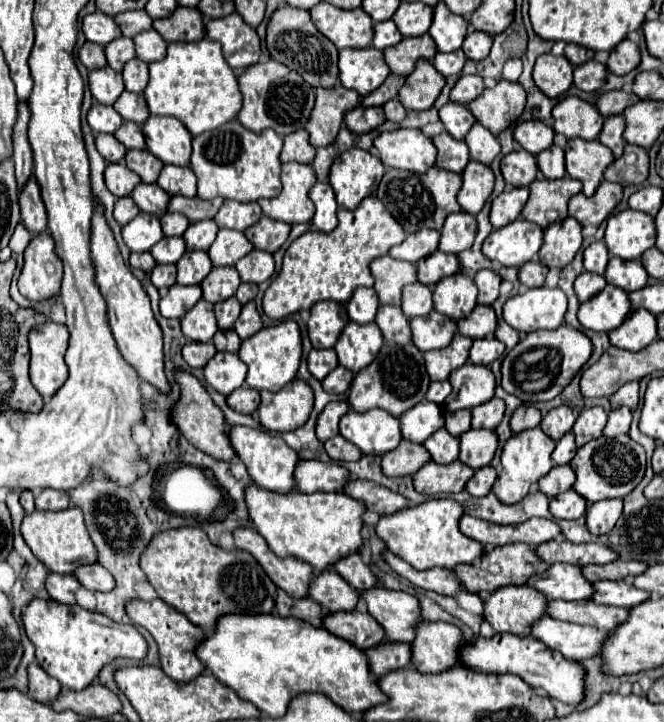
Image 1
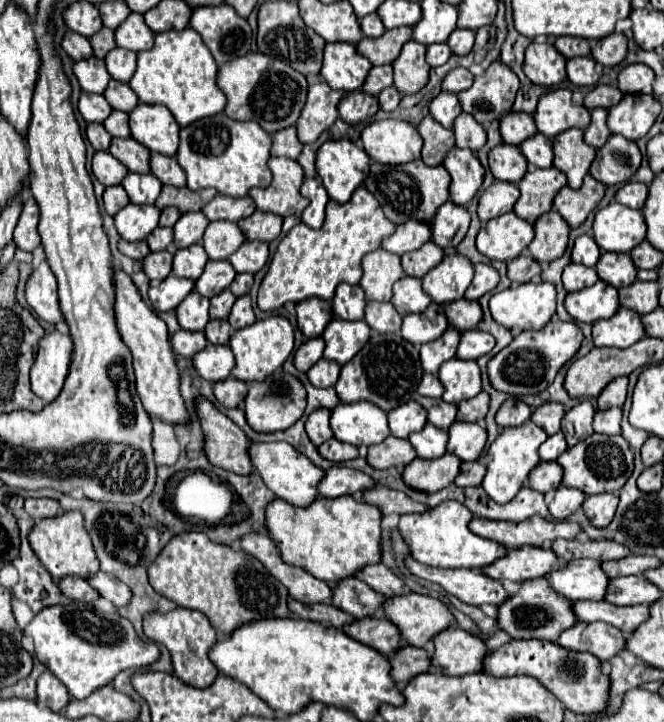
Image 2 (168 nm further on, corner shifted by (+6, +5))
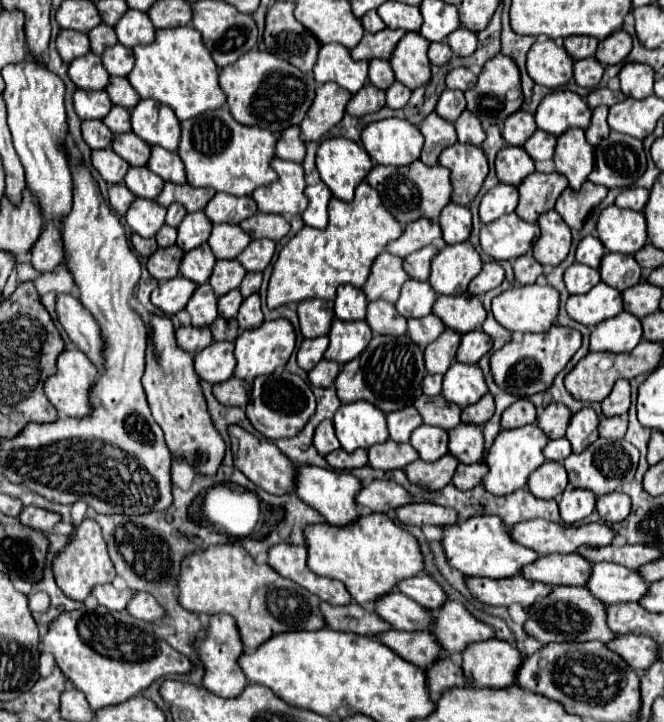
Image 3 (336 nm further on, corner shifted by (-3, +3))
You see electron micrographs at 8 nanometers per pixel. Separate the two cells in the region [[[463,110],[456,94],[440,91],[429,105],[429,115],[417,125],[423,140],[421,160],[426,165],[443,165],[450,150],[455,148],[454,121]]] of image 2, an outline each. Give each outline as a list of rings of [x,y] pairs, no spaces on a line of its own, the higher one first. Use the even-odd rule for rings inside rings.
[[[440,91],[429,105],[429,116],[447,129],[453,129],[454,121],[462,112],[457,95],[450,92]]]
[[[429,115],[417,125],[417,129],[423,140],[421,160],[432,167],[443,165],[446,156],[456,145],[453,129],[444,128]]]

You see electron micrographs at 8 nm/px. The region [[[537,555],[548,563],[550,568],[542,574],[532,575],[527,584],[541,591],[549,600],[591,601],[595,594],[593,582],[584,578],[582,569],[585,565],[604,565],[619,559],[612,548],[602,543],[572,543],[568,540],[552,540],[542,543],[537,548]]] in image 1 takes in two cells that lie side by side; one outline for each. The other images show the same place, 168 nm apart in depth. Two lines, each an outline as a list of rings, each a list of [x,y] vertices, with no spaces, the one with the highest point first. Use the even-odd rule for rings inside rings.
[[[552,540],[537,548],[537,555],[549,565],[564,563],[569,565],[604,565],[619,559],[612,548],[602,543],[572,543],[568,540]]]
[[[552,564],[547,572],[532,575],[527,584],[541,591],[549,600],[591,601],[593,582],[584,578],[583,566]]]

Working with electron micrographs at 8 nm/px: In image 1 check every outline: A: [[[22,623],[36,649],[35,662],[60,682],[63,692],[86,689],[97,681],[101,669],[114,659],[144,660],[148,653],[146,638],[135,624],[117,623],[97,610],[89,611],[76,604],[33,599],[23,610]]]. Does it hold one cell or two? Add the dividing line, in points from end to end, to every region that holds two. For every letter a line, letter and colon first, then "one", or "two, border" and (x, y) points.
A: one

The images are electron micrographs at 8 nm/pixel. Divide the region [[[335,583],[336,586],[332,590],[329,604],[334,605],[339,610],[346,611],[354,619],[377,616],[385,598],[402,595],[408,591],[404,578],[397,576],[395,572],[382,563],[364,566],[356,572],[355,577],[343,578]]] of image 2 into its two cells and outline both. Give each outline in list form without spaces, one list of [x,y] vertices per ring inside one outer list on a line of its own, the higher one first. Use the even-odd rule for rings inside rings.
[[[369,564],[358,570],[355,578],[367,584],[374,592],[382,594],[385,598],[407,593],[404,578],[395,574],[385,564]]]
[[[355,577],[343,578],[335,582],[329,604],[346,611],[354,619],[377,616],[385,602],[385,597],[374,592],[366,583]]]

